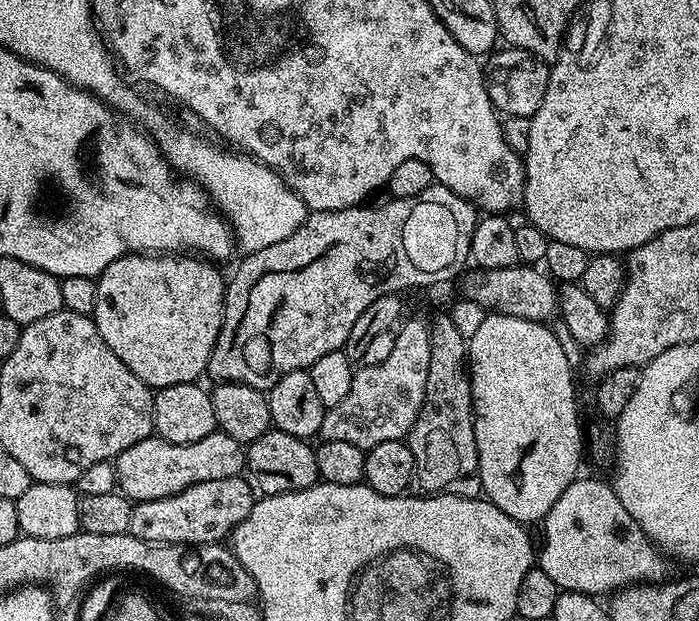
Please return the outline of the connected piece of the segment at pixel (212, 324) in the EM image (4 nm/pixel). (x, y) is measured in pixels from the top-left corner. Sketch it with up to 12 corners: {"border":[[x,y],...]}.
{"border":[[133,254],[98,334],[149,388],[195,384],[224,321],[207,259]]}

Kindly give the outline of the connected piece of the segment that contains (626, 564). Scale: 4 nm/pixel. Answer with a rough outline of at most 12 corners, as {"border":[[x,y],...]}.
{"border":[[577,478],[542,521],[538,567],[607,597],[670,560],[605,480]]}

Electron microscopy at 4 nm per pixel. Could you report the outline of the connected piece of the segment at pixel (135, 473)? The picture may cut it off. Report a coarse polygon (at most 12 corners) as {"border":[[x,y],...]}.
{"border":[[222,431],[193,444],[155,434],[114,461],[133,502],[234,478],[246,448]]}

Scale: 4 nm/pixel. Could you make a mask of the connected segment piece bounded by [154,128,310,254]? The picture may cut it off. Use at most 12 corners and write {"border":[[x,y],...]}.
{"border":[[180,128],[154,136],[181,177],[266,250],[310,210],[277,172]]}

